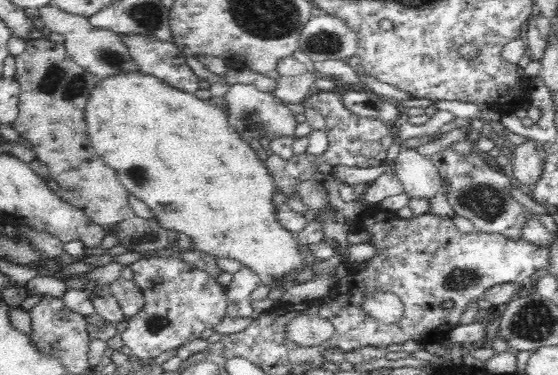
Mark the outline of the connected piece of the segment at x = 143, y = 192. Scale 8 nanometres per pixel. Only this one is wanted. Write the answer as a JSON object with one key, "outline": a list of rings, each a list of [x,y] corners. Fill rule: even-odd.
{"outline":[[[116,71],[116,74],[102,77],[92,89],[86,99],[83,110],[85,131],[88,132],[88,140],[92,142],[96,154],[104,161],[104,164],[117,172],[120,184],[124,185],[129,194],[143,201],[153,212],[153,218],[160,226],[173,232],[174,235],[185,235],[194,242],[194,250],[206,252],[214,258],[228,258],[239,261],[243,266],[252,268],[261,277],[271,277],[276,280],[282,279],[286,274],[293,271],[301,271],[306,266],[305,256],[301,254],[296,234],[284,230],[276,219],[276,206],[272,198],[275,188],[272,179],[268,176],[265,163],[258,159],[248,142],[240,140],[239,134],[226,120],[222,105],[214,105],[208,100],[197,98],[194,93],[187,93],[170,86],[168,83],[155,76],[141,73],[140,71]]]}

